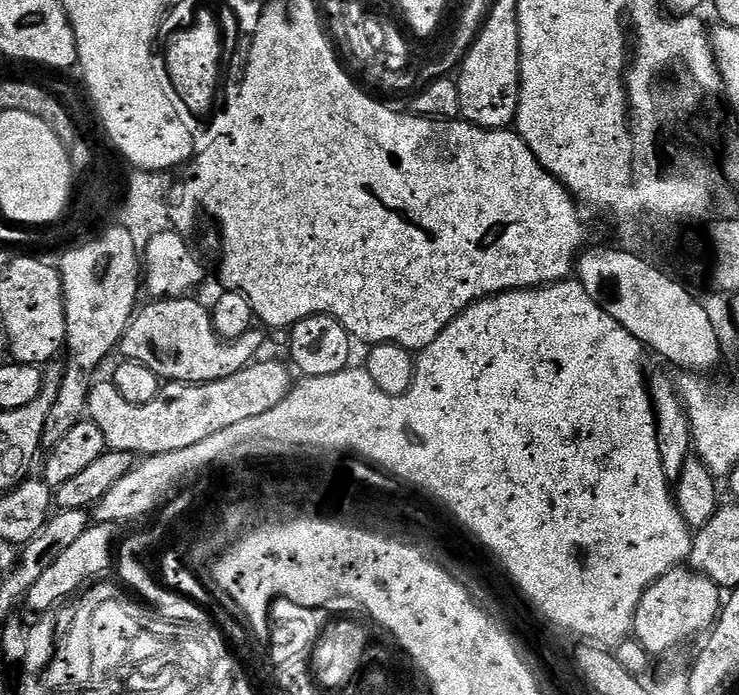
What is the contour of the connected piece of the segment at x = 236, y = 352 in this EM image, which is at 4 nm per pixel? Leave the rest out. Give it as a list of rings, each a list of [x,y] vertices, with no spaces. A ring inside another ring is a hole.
[[[173,298],[145,303],[124,331],[119,355],[154,370],[161,381],[174,384],[205,384],[230,378],[261,355],[259,352],[264,348],[264,340],[266,344],[266,336],[259,332],[259,327],[252,327],[237,340],[221,340],[214,330],[209,305],[192,299]]]

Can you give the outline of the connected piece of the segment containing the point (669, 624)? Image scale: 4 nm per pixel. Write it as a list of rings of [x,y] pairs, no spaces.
[[[688,566],[671,568],[649,586],[646,594],[642,594],[642,602],[638,602],[634,614],[632,632],[649,656],[659,658],[663,652],[668,652],[695,636],[703,637],[716,623],[721,607],[722,589],[709,576]]]

